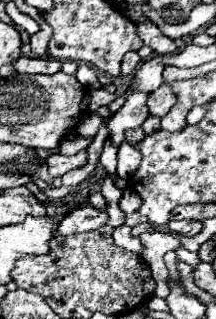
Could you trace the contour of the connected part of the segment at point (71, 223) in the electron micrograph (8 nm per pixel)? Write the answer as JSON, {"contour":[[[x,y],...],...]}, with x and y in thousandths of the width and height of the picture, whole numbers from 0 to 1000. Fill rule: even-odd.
{"contour":[[[356,646],[273,696],[264,727],[282,740],[319,740],[356,727],[421,727],[486,702],[495,702],[495,665],[449,658],[431,646]]]}

